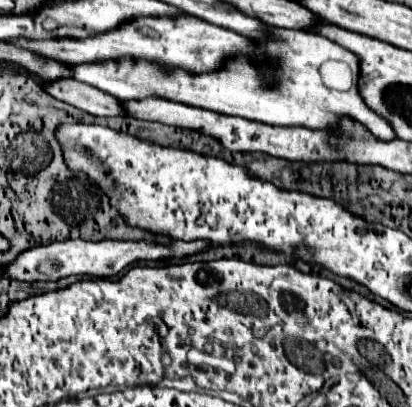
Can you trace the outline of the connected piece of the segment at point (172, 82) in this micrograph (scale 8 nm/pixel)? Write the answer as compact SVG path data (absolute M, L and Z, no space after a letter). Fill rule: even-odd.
M272 29L272 41L258 43L272 55L272 59L280 59L280 71L278 71L278 87L266 89L260 85L260 77L256 77L256 67L244 59L230 59L220 71L214 71L212 75L190 75L186 71L160 71L154 63L132 63L132 59L108 61L108 63L90 63L90 65L74 65L74 77L78 81L84 81L88 85L94 85L106 93L112 93L124 101L130 99L168 99L174 103L184 103L190 107L202 107L208 111L216 111L222 115L234 115L244 117L250 121L266 123L266 125L280 125L280 127L306 127L314 131L328 131L338 133L340 121L344 117L356 119L360 125L364 125L376 139L392 141L396 139L396 133L392 125L380 117L376 111L372 111L364 99L358 93L358 73L360 73L360 59L340 47L338 43L322 37L312 35L306 31L290 31L290 29ZM326 61L344 61L352 73L354 73L354 85L350 91L334 91L324 85L320 67Z

